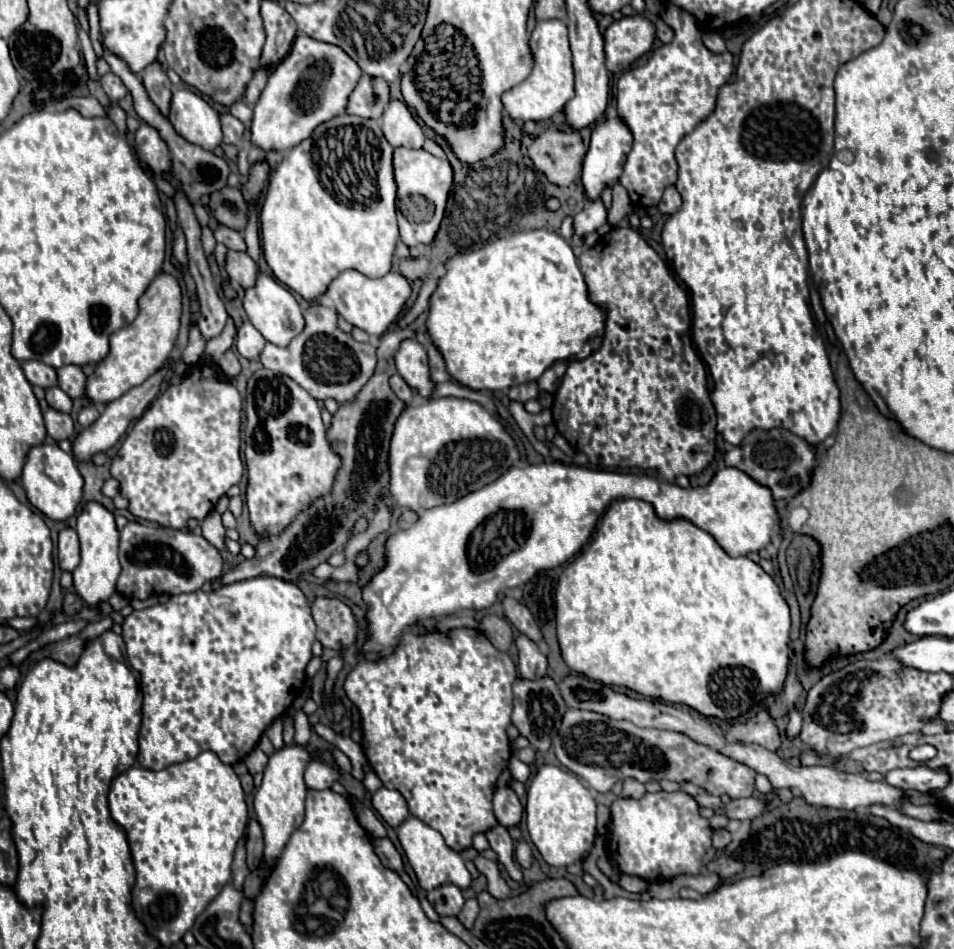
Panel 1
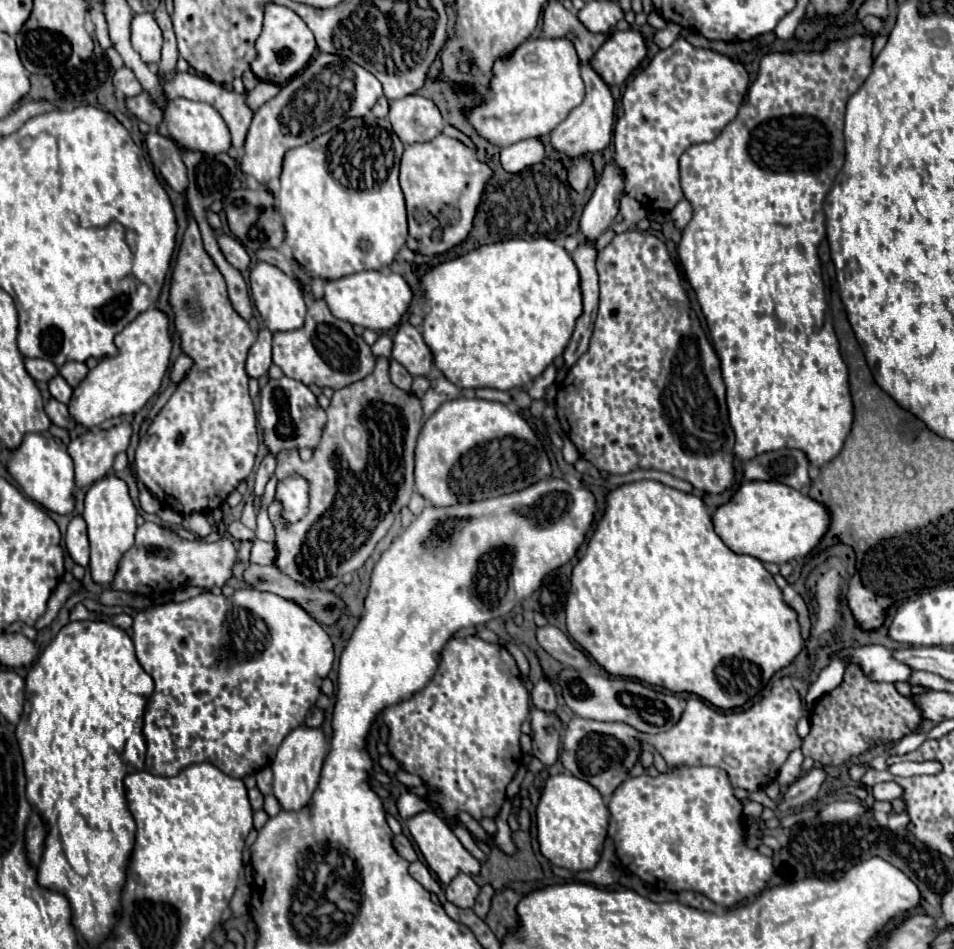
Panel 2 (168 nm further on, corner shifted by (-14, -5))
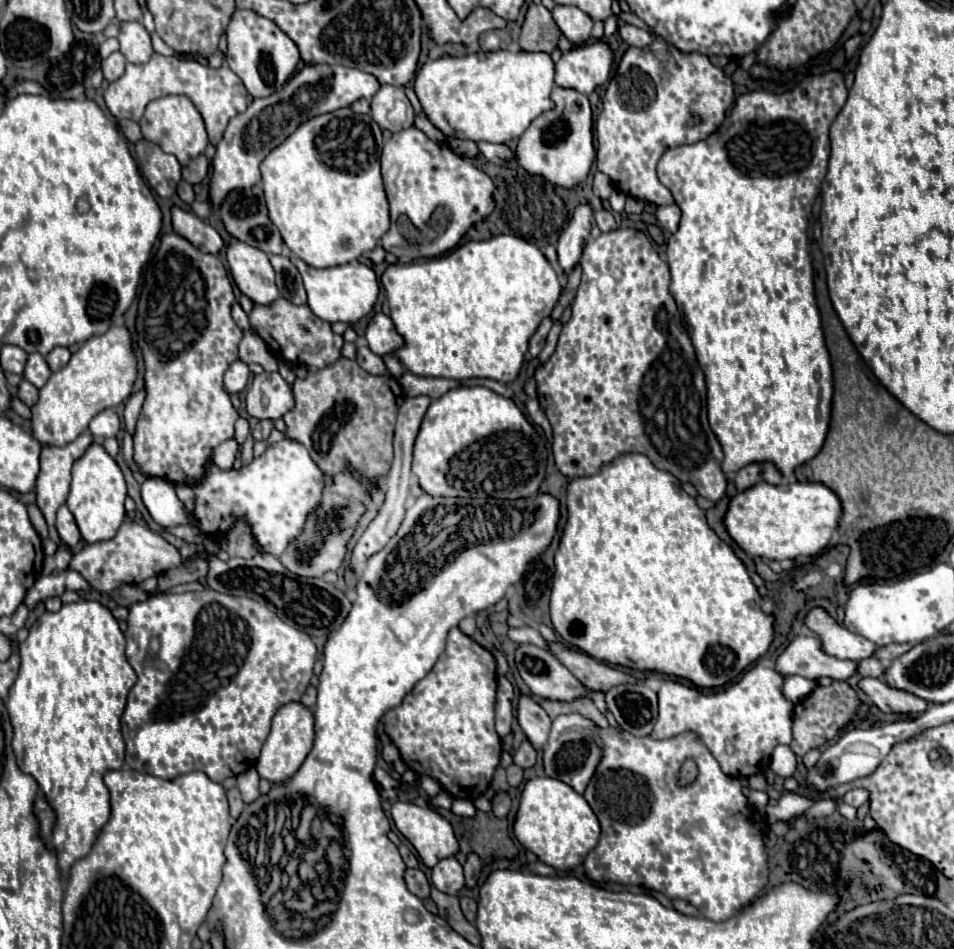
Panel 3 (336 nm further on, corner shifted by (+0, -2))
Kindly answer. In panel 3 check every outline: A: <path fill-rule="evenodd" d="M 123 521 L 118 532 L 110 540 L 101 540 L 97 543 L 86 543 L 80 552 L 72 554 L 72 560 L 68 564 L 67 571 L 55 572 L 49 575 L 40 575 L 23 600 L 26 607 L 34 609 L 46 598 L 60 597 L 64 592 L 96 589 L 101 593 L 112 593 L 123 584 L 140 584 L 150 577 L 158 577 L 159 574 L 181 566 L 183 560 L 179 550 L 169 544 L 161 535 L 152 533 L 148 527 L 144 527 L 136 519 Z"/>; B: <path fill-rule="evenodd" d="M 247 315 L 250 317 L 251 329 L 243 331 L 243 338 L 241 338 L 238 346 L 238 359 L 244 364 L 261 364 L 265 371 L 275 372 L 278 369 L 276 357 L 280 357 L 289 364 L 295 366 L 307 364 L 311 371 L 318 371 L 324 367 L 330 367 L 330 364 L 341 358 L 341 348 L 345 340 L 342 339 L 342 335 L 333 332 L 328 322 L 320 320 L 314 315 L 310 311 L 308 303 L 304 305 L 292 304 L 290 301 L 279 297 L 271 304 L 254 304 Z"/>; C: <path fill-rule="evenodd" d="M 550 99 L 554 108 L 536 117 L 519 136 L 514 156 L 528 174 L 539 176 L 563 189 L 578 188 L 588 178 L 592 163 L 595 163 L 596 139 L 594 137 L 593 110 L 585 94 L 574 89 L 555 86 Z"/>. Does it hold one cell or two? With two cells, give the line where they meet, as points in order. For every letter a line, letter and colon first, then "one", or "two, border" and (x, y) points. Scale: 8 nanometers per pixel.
A: two, border (67, 571), (77, 571), (93, 588)
B: two, border (250, 329), (255, 332), (276, 356)
C: one

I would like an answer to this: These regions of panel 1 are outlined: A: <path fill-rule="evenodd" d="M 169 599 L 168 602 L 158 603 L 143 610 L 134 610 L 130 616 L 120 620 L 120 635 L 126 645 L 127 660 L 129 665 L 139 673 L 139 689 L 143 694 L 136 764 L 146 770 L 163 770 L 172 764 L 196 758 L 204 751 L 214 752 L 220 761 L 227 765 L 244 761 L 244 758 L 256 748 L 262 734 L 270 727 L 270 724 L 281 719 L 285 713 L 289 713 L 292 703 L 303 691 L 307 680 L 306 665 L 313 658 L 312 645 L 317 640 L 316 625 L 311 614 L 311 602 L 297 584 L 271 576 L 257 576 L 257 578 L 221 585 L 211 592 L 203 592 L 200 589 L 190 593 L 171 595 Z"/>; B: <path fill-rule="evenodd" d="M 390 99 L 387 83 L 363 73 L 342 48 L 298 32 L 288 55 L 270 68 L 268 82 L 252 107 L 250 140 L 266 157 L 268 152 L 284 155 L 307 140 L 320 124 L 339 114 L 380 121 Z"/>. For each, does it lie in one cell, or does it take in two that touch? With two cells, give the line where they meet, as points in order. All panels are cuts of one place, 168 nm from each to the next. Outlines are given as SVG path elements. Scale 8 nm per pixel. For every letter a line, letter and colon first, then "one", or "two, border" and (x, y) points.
A: one
B: two, border (363, 73), (348, 96), (345, 112)

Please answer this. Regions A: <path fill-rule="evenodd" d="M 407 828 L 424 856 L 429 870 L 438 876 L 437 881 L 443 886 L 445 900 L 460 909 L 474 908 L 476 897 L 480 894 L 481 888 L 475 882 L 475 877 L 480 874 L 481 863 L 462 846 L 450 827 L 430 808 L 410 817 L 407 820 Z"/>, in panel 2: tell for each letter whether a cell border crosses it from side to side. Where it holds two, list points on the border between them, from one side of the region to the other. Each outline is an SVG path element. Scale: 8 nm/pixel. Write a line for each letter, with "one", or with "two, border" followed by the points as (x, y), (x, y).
A: two, border (474, 878), (469, 874), (460, 872), (443, 886)

